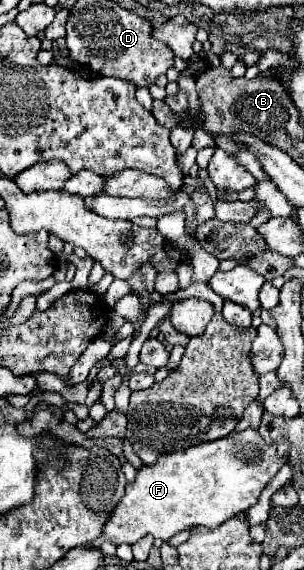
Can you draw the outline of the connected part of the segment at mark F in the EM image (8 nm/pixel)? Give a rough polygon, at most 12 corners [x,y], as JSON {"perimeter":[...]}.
{"perimeter":[[258,429],[138,469],[102,535],[134,545],[248,511],[284,463]]}

